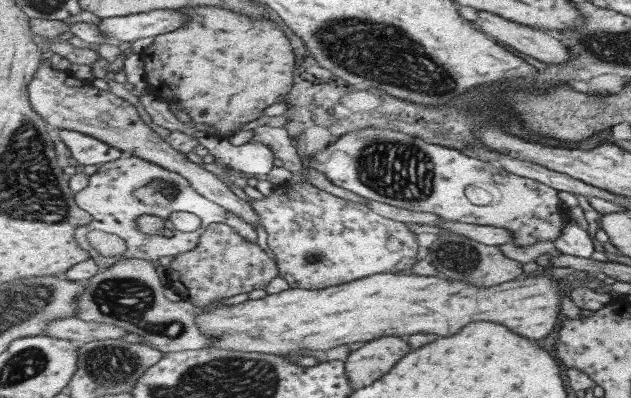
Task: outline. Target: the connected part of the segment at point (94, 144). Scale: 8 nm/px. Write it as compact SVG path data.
M59 129L59 136L74 159L83 166L97 163L102 165L123 155L120 149L80 131Z

